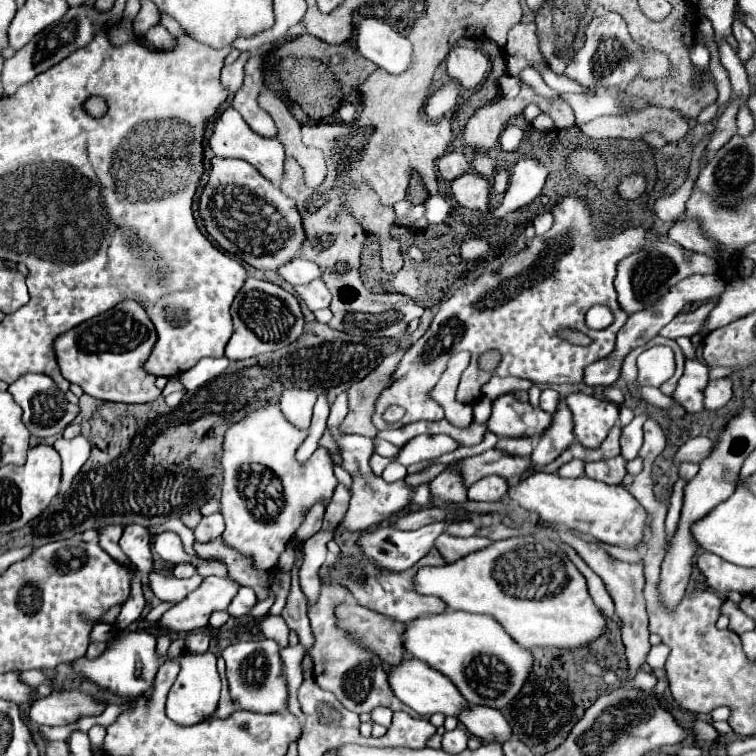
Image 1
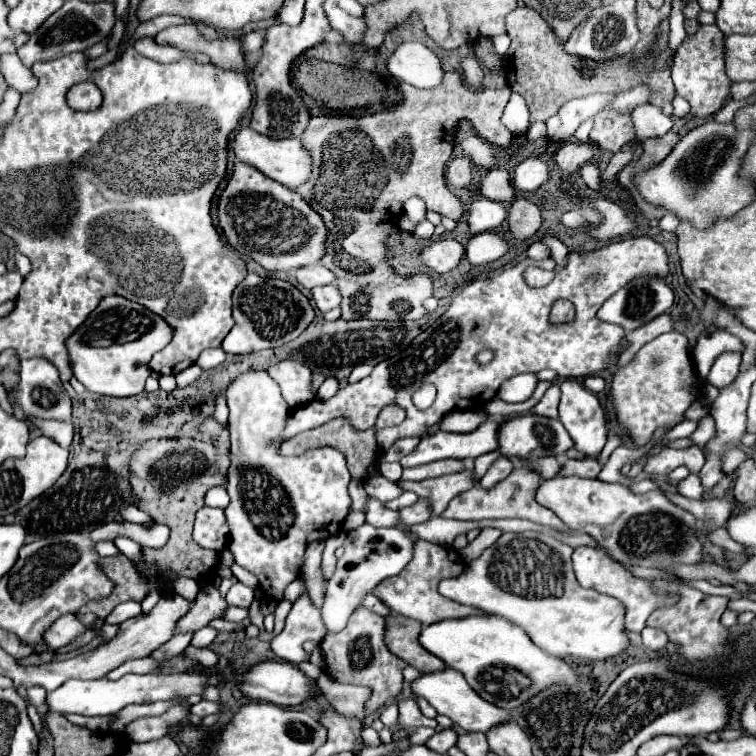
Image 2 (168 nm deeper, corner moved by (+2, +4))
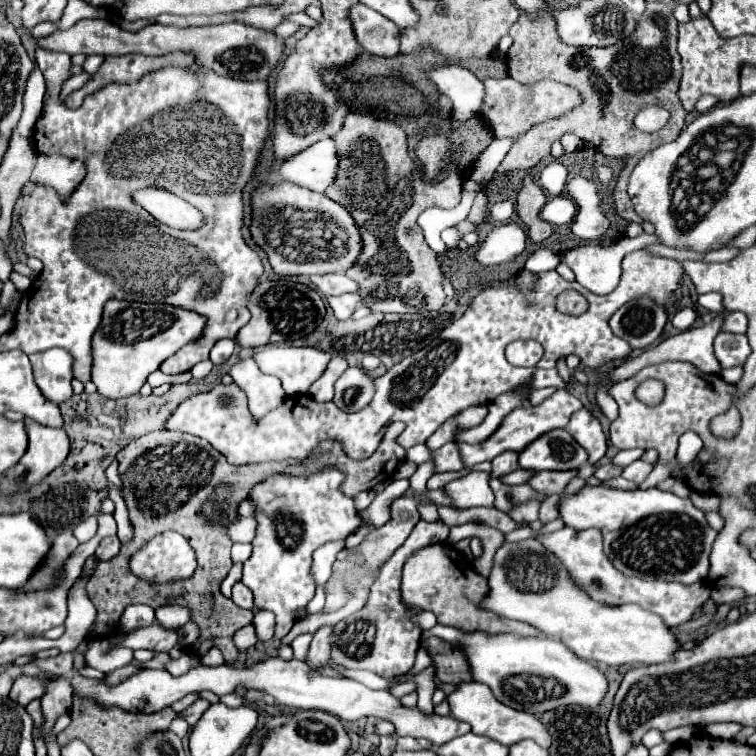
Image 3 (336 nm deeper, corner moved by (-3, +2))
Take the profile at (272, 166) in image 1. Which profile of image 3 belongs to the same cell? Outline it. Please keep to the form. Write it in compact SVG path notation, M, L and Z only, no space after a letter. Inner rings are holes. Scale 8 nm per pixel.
M324 139L284 161L282 165L276 165L272 173L312 191L326 191L336 181L338 161L340 159L336 145L332 143L332 139Z

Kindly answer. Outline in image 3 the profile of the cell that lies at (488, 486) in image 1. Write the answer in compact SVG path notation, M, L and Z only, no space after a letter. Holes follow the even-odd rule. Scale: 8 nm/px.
M506 451L492 461L492 475L494 477L500 477L504 473L512 473L516 469L518 469L518 453L516 451Z

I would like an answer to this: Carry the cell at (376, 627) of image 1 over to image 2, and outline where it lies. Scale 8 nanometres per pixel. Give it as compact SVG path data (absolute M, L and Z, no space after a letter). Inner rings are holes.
M389 613L385 617L385 645L405 663L415 667L421 673L439 671L445 667L443 661L439 661L435 655L425 651L417 637L421 633L421 623L407 619L403 615Z

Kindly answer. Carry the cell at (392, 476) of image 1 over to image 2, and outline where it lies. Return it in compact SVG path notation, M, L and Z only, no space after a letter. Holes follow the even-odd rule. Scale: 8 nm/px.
M379 463L379 469L381 469L381 475L389 481L399 481L401 477L401 463Z

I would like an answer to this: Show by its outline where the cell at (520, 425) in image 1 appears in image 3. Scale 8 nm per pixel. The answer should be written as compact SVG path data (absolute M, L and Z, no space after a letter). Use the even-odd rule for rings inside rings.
M554 429L520 451L520 467L528 471L574 471L586 465L586 461L588 453L566 429Z

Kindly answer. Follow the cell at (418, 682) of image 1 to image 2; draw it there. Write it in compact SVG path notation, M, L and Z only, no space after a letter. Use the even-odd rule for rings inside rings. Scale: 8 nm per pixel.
M441 669L439 673L421 673L415 681L411 681L411 693L415 699L423 697L429 701L429 705L439 713L449 717L457 727L465 729L465 731L481 731L485 733L489 727L509 721L511 715L505 709L495 707L493 703L481 699L465 681L463 673L459 673L457 669Z

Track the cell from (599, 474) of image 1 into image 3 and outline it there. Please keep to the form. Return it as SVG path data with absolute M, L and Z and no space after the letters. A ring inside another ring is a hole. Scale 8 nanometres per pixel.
M538 471L528 479L528 485L544 495L560 495L574 475L576 471Z

